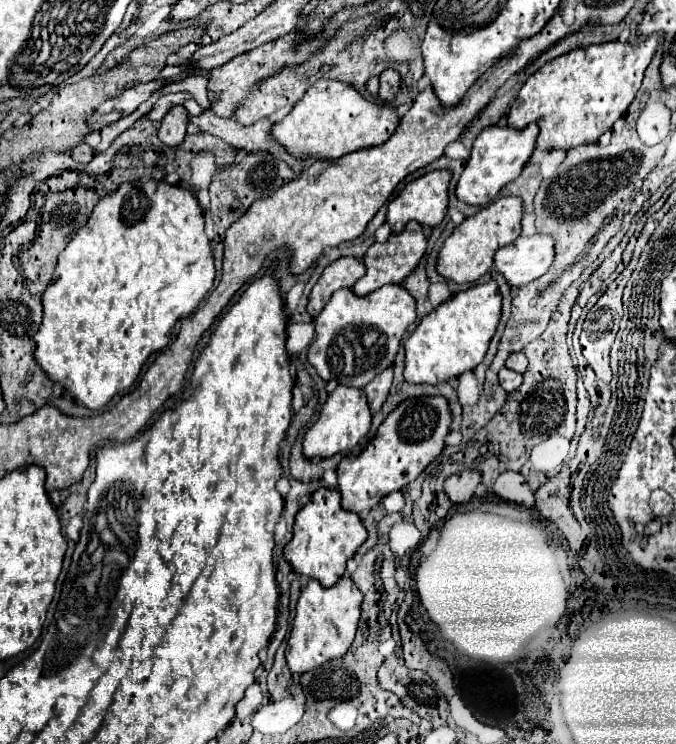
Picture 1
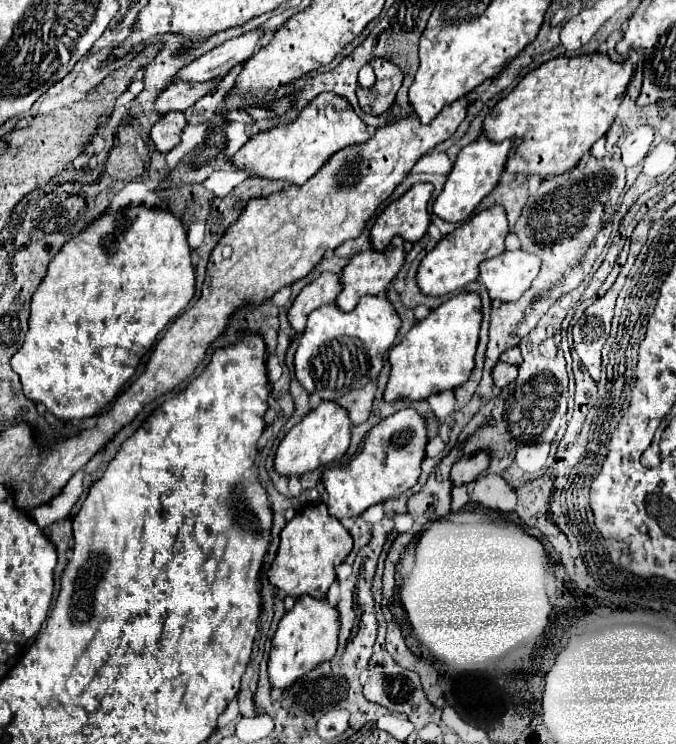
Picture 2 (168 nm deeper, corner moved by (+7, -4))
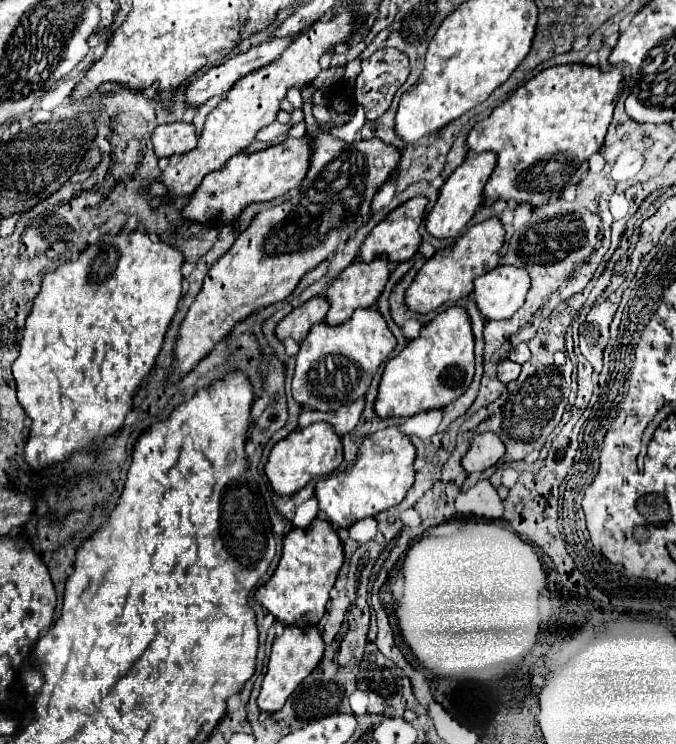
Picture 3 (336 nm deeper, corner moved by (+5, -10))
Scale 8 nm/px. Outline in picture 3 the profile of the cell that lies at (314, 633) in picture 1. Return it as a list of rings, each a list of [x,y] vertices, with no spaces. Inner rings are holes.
[[[287,625],[285,631],[273,641],[273,649],[269,655],[269,665],[267,665],[267,675],[261,685],[261,693],[257,699],[257,705],[261,711],[275,713],[279,711],[287,697],[295,691],[295,687],[321,663],[325,653],[325,641],[323,641],[323,631],[317,625],[309,627],[297,627],[297,625]]]

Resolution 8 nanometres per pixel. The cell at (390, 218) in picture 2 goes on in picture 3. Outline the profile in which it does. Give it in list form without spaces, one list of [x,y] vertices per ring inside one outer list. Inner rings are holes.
[[[413,197],[409,201],[405,201],[403,205],[399,205],[397,209],[393,209],[373,231],[371,235],[367,235],[367,239],[363,241],[361,247],[361,259],[363,261],[373,261],[375,257],[387,255],[391,263],[403,263],[407,259],[411,259],[421,245],[421,233],[419,227],[423,223],[425,217],[425,207],[427,207],[427,199],[425,197]]]

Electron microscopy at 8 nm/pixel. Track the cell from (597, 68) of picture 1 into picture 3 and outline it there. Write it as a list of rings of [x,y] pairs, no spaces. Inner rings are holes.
[[[571,63],[549,67],[519,89],[515,89],[511,97],[503,105],[499,105],[487,119],[475,123],[467,139],[471,151],[493,151],[497,155],[497,167],[485,185],[485,197],[507,201],[511,199],[515,203],[529,203],[533,207],[541,207],[557,199],[567,185],[579,183],[581,177],[587,173],[587,159],[603,145],[605,133],[613,119],[613,109],[621,91],[621,83],[621,69],[601,71],[599,67]]]

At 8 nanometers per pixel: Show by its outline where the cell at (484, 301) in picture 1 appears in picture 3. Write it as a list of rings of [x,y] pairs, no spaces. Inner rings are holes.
[[[449,307],[429,321],[421,335],[385,363],[385,371],[375,401],[375,413],[383,419],[389,415],[411,417],[421,411],[443,409],[461,397],[473,379],[473,329],[463,307]]]

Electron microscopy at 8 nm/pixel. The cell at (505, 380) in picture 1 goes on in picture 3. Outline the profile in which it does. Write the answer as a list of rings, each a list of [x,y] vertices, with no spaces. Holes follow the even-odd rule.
[[[509,359],[501,361],[499,367],[497,367],[497,377],[499,377],[499,381],[505,383],[505,385],[511,383],[511,381],[515,381],[515,379],[519,377],[519,373],[521,373],[521,365],[517,365],[517,363],[509,361]]]

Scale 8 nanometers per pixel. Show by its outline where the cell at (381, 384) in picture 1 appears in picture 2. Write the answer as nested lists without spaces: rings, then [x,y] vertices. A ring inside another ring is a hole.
[[[367,383],[365,389],[357,389],[353,393],[347,393],[337,403],[343,409],[347,409],[351,423],[359,425],[359,423],[365,423],[367,417],[369,417],[369,413],[371,413],[373,395],[375,395],[375,383]]]

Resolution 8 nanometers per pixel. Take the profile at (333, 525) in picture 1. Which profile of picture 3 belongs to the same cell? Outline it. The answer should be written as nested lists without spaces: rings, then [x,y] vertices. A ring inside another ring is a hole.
[[[325,519],[311,521],[309,527],[293,527],[283,539],[283,557],[273,577],[255,591],[255,599],[275,615],[275,619],[287,625],[305,627],[307,623],[319,623],[325,613],[329,591],[335,585],[337,573],[345,561],[343,543]]]

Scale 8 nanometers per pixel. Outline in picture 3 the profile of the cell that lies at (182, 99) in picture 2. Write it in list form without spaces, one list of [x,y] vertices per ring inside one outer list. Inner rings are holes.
[[[293,37],[291,39],[269,39],[257,47],[251,47],[243,55],[235,55],[219,65],[213,65],[209,71],[199,75],[199,79],[187,85],[185,105],[201,107],[211,97],[225,95],[233,87],[233,83],[237,83],[241,77],[271,63],[271,59],[277,59],[279,53],[283,53],[291,41]]]

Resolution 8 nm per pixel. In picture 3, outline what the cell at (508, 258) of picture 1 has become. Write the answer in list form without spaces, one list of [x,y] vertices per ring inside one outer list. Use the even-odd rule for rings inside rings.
[[[499,265],[475,279],[473,299],[485,319],[509,319],[525,301],[531,277],[523,267]]]

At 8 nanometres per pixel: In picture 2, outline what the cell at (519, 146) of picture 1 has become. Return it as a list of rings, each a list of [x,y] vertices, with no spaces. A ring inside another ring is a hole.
[[[483,135],[477,141],[463,147],[457,155],[457,161],[453,163],[451,173],[447,175],[441,195],[433,201],[433,213],[437,217],[441,217],[443,221],[463,223],[473,213],[473,209],[481,203],[481,199],[485,195],[489,195],[493,191],[493,187],[497,185],[499,177],[503,175],[505,161],[507,161],[511,147],[513,147],[513,143],[509,139],[503,143],[493,143]]]

